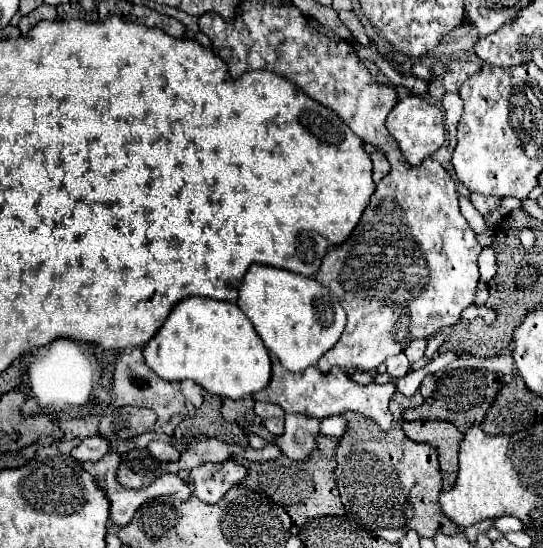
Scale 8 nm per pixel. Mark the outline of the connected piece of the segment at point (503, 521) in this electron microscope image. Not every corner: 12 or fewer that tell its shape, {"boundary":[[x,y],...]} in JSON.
{"boundary":[[513,516],[495,520],[501,532],[523,532],[523,522]]}

